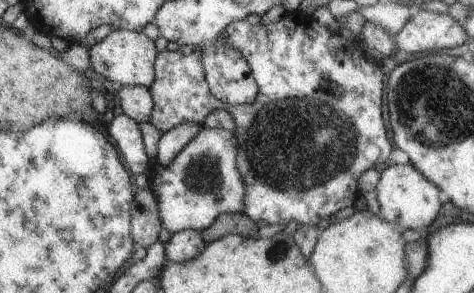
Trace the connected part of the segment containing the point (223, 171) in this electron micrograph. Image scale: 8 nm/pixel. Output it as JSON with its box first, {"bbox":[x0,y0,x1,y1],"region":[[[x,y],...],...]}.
{"bbox":[150,126,246,235],"region":[[[202,126],[202,130],[186,144],[173,161],[170,161],[170,164],[162,166],[155,162],[156,165],[152,168],[154,178],[150,180],[150,188],[157,198],[157,209],[164,230],[168,230],[172,235],[188,229],[200,233],[222,213],[245,214],[246,185],[236,164],[237,147],[238,140],[233,131]]]}

